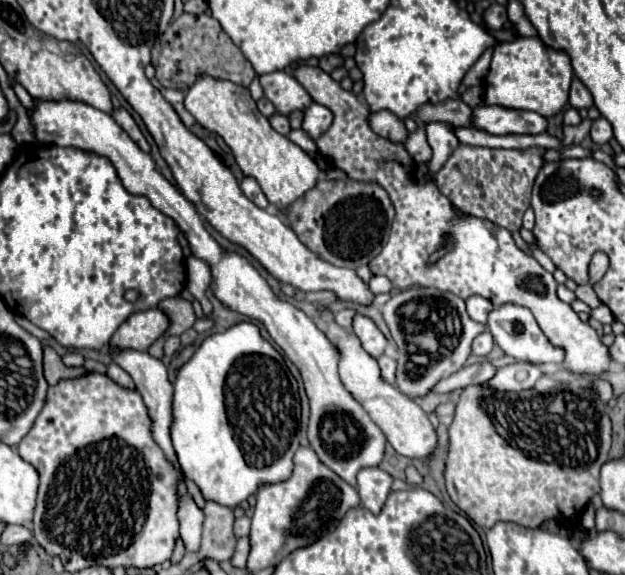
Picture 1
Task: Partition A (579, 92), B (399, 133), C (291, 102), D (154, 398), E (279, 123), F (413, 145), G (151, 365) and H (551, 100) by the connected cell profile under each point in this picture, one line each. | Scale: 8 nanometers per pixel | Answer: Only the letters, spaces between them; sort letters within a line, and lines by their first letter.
A
B
C
D G
E
F
H

